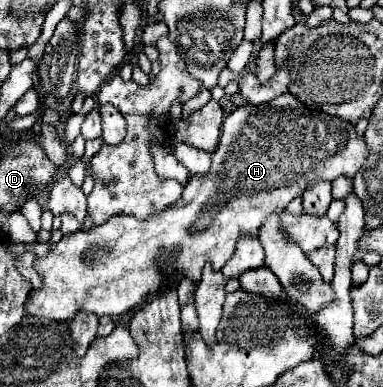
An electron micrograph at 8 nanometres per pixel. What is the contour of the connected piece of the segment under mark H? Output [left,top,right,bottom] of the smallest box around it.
[27,92,365,322]

